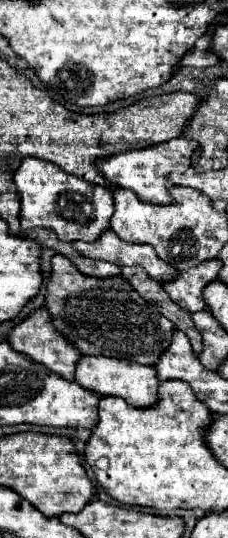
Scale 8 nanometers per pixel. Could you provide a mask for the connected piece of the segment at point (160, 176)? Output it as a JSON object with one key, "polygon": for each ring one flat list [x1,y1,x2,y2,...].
{"polygon":[[172,138,162,144,154,144,142,150,126,150,122,154,114,154,112,158,98,158,94,166,98,166,98,172,114,186,132,190,142,202,150,204,170,204,172,198,168,194,168,180,166,176,172,172,186,172,190,168,190,160,194,150,198,148,198,142,186,140,186,138]]}

